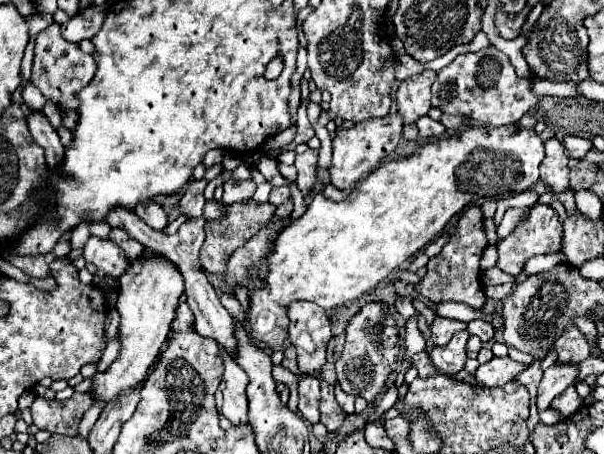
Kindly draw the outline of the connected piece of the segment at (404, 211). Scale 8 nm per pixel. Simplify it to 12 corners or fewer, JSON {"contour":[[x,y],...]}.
{"contour":[[472,125],[314,195],[268,255],[252,337],[374,291],[466,205],[534,189],[544,143]]}

